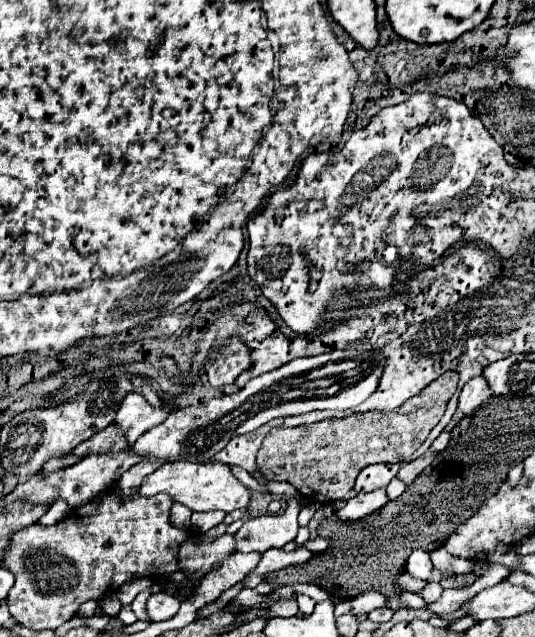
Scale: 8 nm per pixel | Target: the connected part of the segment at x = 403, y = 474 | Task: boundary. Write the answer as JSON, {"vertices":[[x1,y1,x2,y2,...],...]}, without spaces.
{"vertices":[[427,451,427,453,423,453,421,457,417,457,415,461,409,461,409,463,403,463,401,465,401,469,399,469,399,473,397,473,397,479,401,479,405,485,409,485,409,483,413,483,413,479,435,459,435,455,437,453,431,453,431,451]]}

